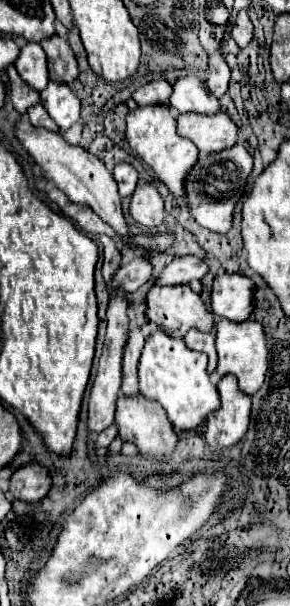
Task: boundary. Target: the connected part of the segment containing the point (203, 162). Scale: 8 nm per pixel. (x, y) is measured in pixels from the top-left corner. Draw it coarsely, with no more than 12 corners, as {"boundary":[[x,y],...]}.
{"boundary":[[241,144],[201,156],[185,186],[193,218],[233,226],[253,158]]}

